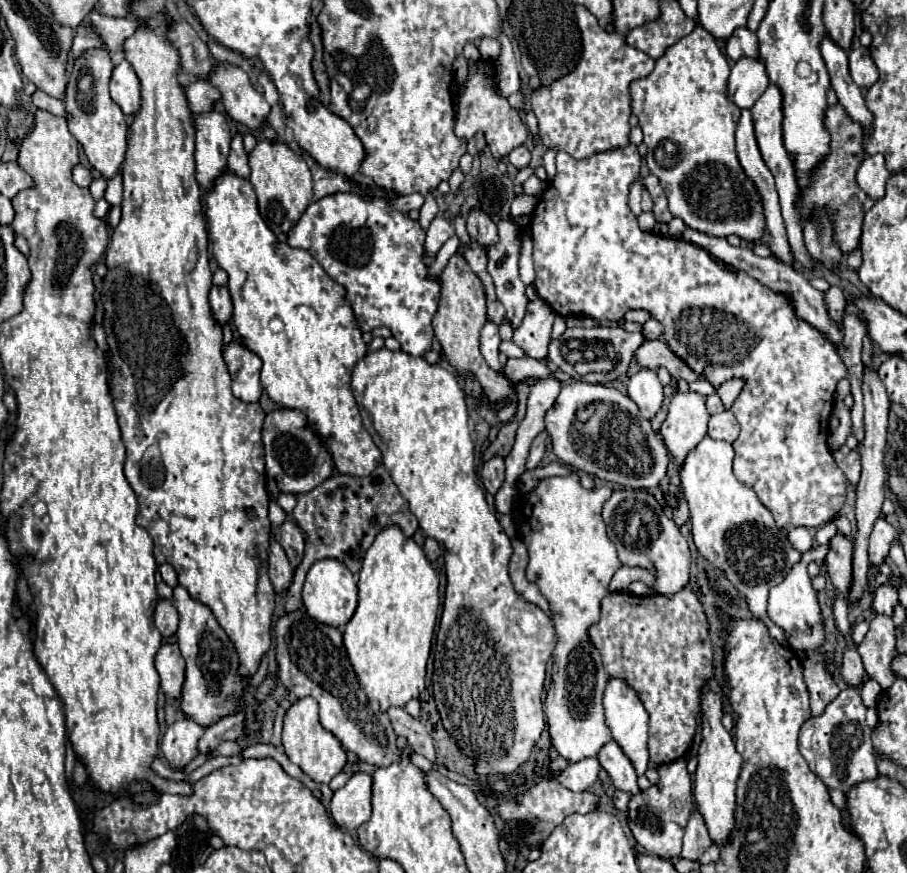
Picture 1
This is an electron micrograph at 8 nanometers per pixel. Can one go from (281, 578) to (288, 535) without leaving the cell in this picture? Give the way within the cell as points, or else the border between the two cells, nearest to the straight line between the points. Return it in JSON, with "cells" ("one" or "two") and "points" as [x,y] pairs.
{"cells":"two","points":[[275,534],[277,535],[279,545],[283,547],[283,549],[285,550],[285,553],[289,558],[289,563],[291,564],[291,567],[294,570]]}

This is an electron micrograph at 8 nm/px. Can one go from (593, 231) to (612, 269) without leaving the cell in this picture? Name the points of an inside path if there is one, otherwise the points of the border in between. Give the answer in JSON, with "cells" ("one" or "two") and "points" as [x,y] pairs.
{"cells":"one","points":[[604,250]]}

